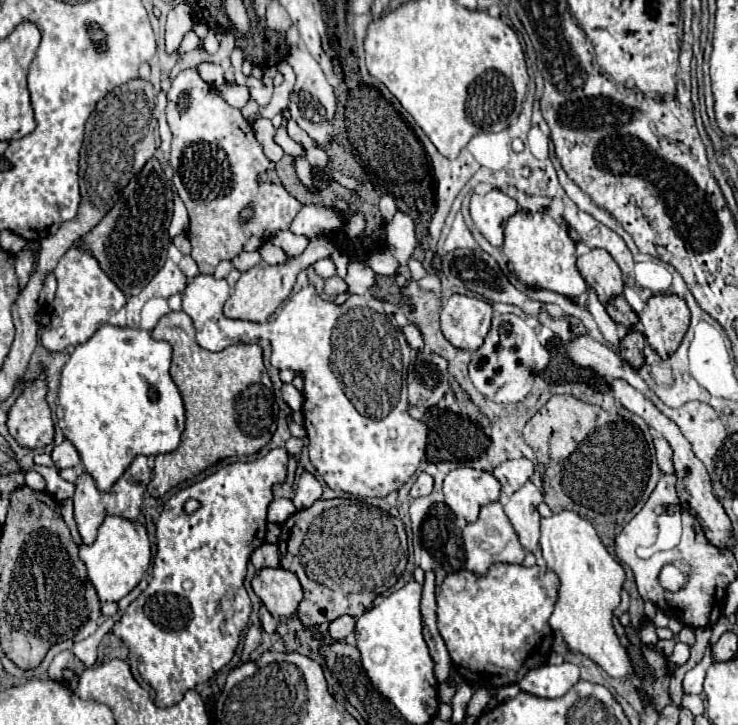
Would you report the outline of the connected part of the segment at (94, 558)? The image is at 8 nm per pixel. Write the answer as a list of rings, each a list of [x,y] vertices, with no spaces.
[[[107,516],[99,526],[97,540],[89,546],[81,546],[79,556],[87,566],[89,580],[93,582],[99,598],[103,602],[119,602],[141,582],[151,564],[151,542],[147,528],[121,516]]]

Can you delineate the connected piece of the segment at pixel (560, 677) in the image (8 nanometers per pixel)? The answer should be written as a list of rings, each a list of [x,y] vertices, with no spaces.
[[[565,662],[559,666],[541,666],[539,670],[529,672],[518,684],[522,691],[527,694],[535,694],[537,698],[561,698],[563,694],[567,694],[567,690],[571,690],[571,686],[577,680],[579,680],[579,666]]]

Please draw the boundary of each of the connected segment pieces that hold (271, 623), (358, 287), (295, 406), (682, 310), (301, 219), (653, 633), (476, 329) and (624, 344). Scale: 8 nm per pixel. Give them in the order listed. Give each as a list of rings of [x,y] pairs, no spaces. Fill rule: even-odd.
[[[261,606],[259,618],[261,618],[261,626],[263,626],[263,630],[265,630],[265,632],[273,634],[273,632],[277,630],[277,618],[275,618],[275,616],[265,608],[265,606]]]
[[[351,262],[345,282],[349,284],[351,294],[367,294],[375,284],[375,272],[365,262]]]
[[[283,384],[281,392],[283,392],[283,400],[291,406],[291,410],[301,410],[301,406],[303,406],[303,396],[295,390],[293,384]]]
[[[655,294],[647,300],[639,322],[649,346],[665,360],[679,348],[689,328],[689,308],[677,294]]]
[[[305,204],[299,210],[299,214],[295,216],[295,220],[291,222],[289,230],[293,234],[305,236],[305,238],[325,236],[329,232],[343,230],[343,216],[335,214],[335,210],[331,210],[331,208],[323,208],[323,206],[315,206],[315,204]]]
[[[647,622],[647,624],[641,628],[641,642],[647,644],[647,646],[655,646],[655,644],[659,642],[657,630],[655,630],[655,626],[653,626],[651,622]]]
[[[453,294],[441,308],[443,336],[461,350],[477,350],[491,326],[491,304],[479,298]]]
[[[629,330],[625,334],[625,338],[621,340],[621,356],[627,364],[631,364],[633,368],[639,368],[643,364],[643,346],[645,346],[645,338],[643,334],[639,334],[637,330]]]

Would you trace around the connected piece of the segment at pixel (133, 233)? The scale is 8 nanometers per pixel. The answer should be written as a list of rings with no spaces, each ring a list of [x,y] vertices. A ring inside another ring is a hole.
[[[151,158],[143,170],[125,186],[119,202],[115,202],[103,220],[77,244],[85,244],[85,250],[97,258],[101,270],[123,290],[125,296],[137,296],[143,286],[147,286],[157,274],[159,262],[163,266],[167,258],[167,248],[171,244],[167,234],[171,216],[173,192],[167,188],[167,180],[157,158]]]

